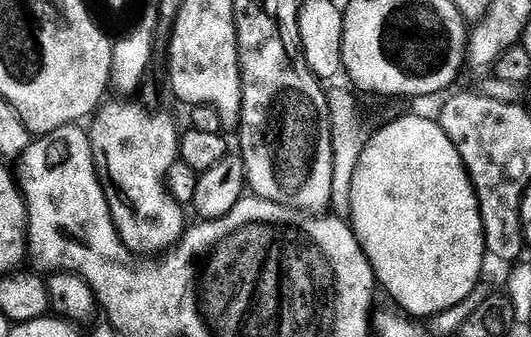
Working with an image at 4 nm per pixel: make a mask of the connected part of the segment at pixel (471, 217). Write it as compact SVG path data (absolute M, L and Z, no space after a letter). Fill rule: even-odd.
M400 118L397 122L392 122L376 134L369 137L364 149L359 151L356 167L352 170L352 187L348 190L348 210L352 213L350 225L352 231L356 233L356 239L360 242L360 249L364 251L368 258L369 265L372 266L372 273L375 281L384 285L384 290L397 302L399 309L405 315L416 320L428 320L433 315L440 314L446 309L453 308L459 301L466 299L481 281L480 269L486 263L486 251L484 248L484 233L480 225L481 207L478 205L474 186L466 177L463 169L458 165L453 151L446 145L437 123L428 118Z

